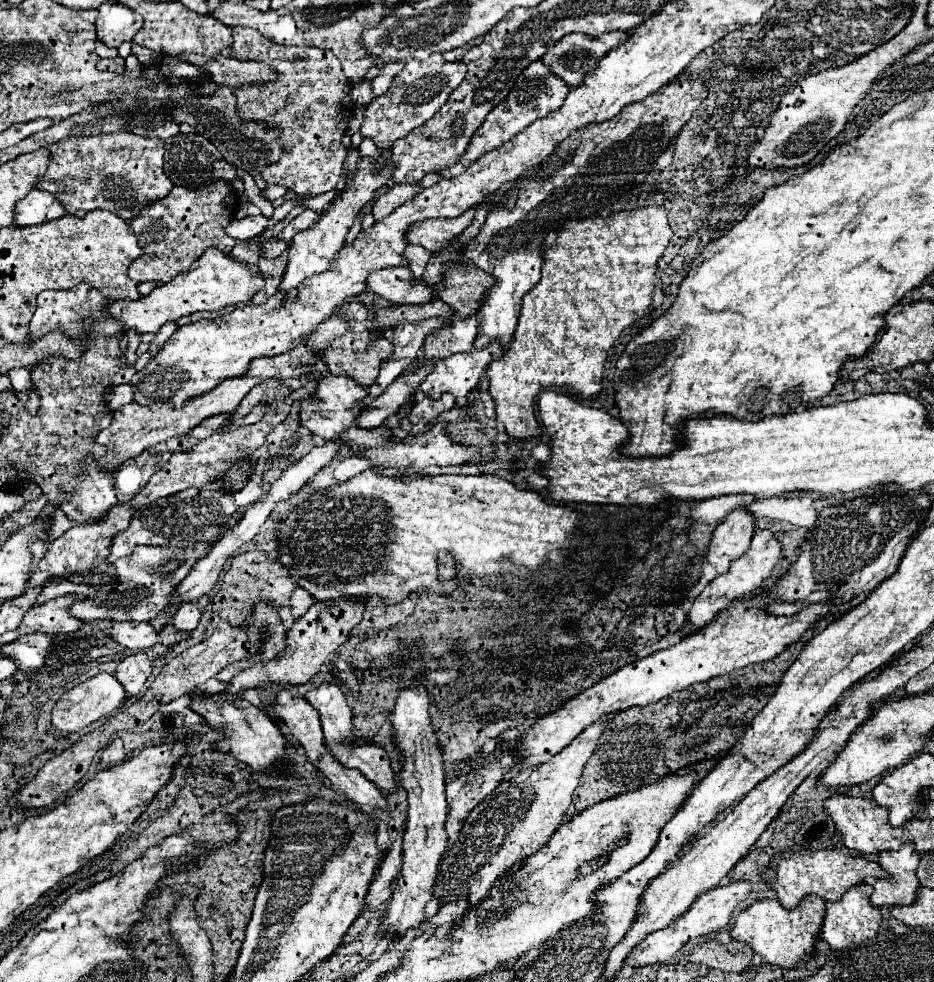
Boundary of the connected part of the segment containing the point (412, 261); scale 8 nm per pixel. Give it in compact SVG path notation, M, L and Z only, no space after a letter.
M406 247L402 255L406 257L406 261L408 261L406 265L410 267L410 271L414 275L420 275L422 273L422 267L426 265L426 261L432 259L432 253L426 251L424 247Z

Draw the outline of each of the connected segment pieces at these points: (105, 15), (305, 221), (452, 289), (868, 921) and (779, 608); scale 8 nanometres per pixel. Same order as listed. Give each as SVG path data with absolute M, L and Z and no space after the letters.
M104 3L98 7L98 13L98 39L108 47L120 47L124 41L132 41L142 27L142 17L120 3Z
M305 209L296 219L292 219L292 221L288 223L288 227L286 227L278 237L280 237L280 239L286 239L286 241L290 243L296 233L307 229L314 221L318 220L318 217L320 217L320 213Z
M456 265L450 269L450 277L442 283L442 301L448 303L460 319L478 313L488 289L494 285L494 277L474 265Z
M858 883L856 887L850 887L840 901L834 903L826 903L826 911L824 911L824 923L820 929L820 937L832 947L832 949L844 949L852 943L862 943L870 937L876 937L882 915L880 909L874 907L870 903L870 895L872 895L872 887L866 883Z
M774 601L768 605L768 613L772 615L792 615L792 613L798 613L798 609L802 607L802 603L780 603L780 601Z

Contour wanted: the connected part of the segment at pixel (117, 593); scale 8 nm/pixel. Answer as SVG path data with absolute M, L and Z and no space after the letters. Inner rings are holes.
M198 543L194 549L188 551L180 551L180 549L160 549L160 547L136 547L134 555L122 557L116 563L100 563L98 569L94 571L106 571L106 569L116 569L116 583L110 585L74 585L70 581L58 581L52 579L42 595L36 599L36 603L46 603L50 599L56 599L60 595L78 595L80 599L72 605L70 615L74 613L76 619L84 619L84 621L96 621L96 619L106 619L106 621L114 621L114 619L134 619L134 621L152 621L162 607L166 605L166 599L170 597L170 591L174 591L174 587L190 573L190 567L202 559L208 551L206 543ZM172 557L184 557L184 563L180 563L180 567L174 573L168 575L160 575L160 567Z

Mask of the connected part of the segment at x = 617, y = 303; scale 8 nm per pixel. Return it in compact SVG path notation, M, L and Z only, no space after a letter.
M636 207L630 211L616 211L608 217L586 217L568 221L562 229L550 231L542 241L542 279L524 295L522 313L514 339L506 355L492 361L486 369L490 379L488 393L496 403L496 419L506 427L508 435L524 439L542 433L536 413L534 397L546 387L562 387L578 391L584 399L594 397L603 388L603 371L608 349L614 339L644 315L652 305L652 293L663 293L656 277L658 257L668 247L672 229L662 207Z

